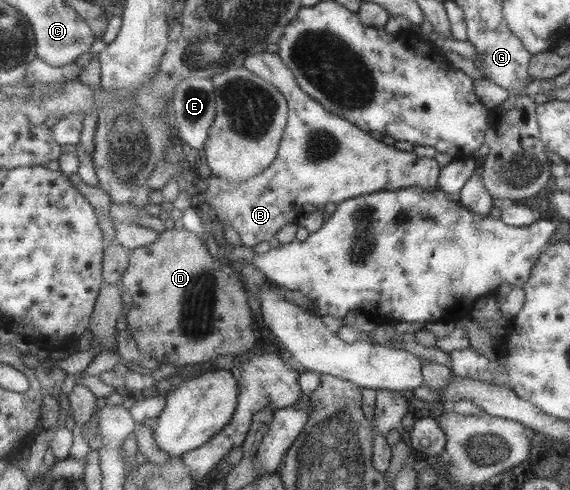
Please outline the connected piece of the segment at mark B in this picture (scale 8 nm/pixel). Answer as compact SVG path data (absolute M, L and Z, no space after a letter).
M264 50L248 55L243 66L258 77L272 84L287 101L287 123L282 131L276 157L260 174L240 182L230 182L214 174L206 178L206 187L199 192L204 195L204 209L216 215L218 221L233 227L238 234L240 243L251 247L261 241L268 241L275 237L276 231L286 225L295 223L302 214L301 207L310 203L314 206L326 203L340 203L350 197L358 197L367 193L380 190L402 189L410 186L420 189L436 189L439 169L434 158L417 157L412 152L401 151L393 145L386 145L382 140L372 138L369 132L358 129L342 117L327 113L316 100L302 91L296 84L292 72L284 65L277 53Z

